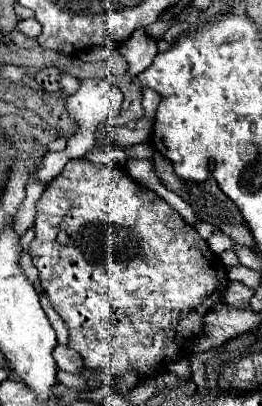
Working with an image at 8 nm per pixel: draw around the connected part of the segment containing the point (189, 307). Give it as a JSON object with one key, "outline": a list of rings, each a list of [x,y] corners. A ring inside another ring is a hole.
{"outline":[[[71,159],[65,165],[65,169],[61,171],[61,175],[57,175],[49,183],[47,191],[37,201],[35,239],[31,241],[29,251],[31,251],[33,265],[39,269],[39,281],[43,285],[45,295],[49,297],[53,309],[61,315],[61,319],[65,321],[65,325],[69,329],[69,345],[83,357],[85,367],[101,369],[101,371],[113,375],[115,379],[119,379],[127,371],[135,371],[137,375],[149,375],[153,371],[165,369],[165,365],[171,363],[171,361],[189,357],[191,355],[189,353],[191,351],[189,349],[189,335],[201,333],[203,315],[215,303],[221,301],[225,285],[229,283],[227,271],[225,271],[225,265],[221,263],[221,259],[217,255],[213,255],[213,251],[209,249],[207,241],[203,241],[199,237],[199,233],[195,231],[195,227],[185,223],[183,217],[173,207],[169,207],[169,203],[165,203],[151,189],[147,189],[147,187],[139,185],[137,181],[133,181],[131,175],[127,173],[127,169],[123,169],[123,167],[109,167],[109,165],[95,165],[95,163],[85,161],[85,159]],[[59,231],[65,231],[69,235],[69,241],[65,245],[59,245],[59,241],[57,241],[57,233]]]}

